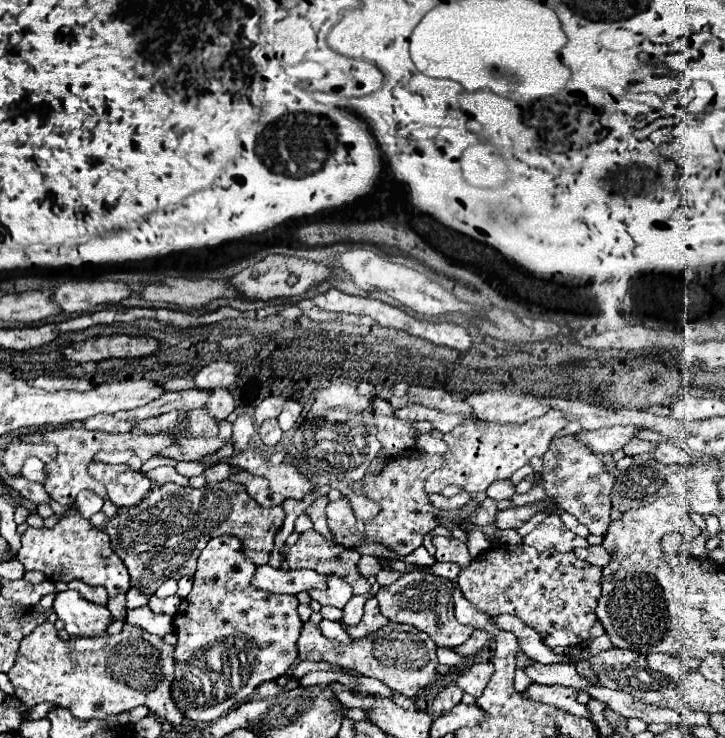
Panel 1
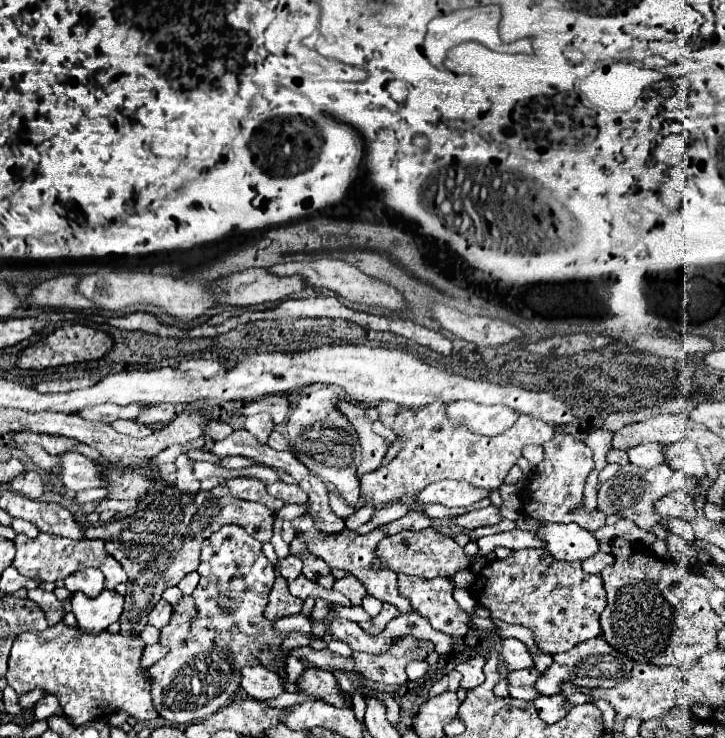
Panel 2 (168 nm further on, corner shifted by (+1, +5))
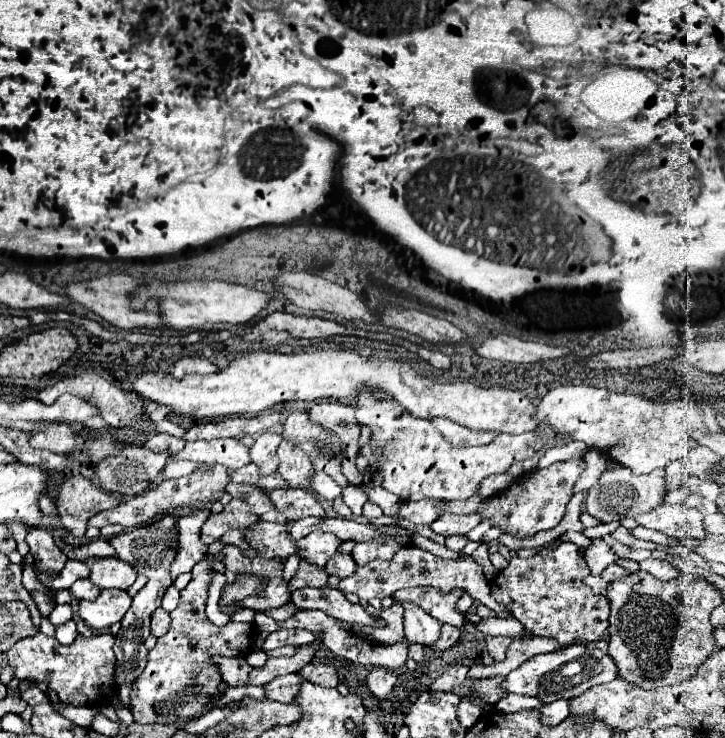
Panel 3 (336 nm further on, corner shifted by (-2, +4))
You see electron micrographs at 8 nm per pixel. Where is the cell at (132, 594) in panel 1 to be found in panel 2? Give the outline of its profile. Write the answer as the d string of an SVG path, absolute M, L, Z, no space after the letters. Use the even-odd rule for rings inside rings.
M80 591L72 593L70 607L78 621L78 629L86 633L102 633L110 623L118 621L122 615L124 597L116 591L102 591L98 597L88 599Z

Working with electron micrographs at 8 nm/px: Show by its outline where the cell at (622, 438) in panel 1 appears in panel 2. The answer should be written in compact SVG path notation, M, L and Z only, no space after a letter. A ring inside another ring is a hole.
M660 413L648 421L632 423L622 427L612 435L612 447L628 449L640 443L672 443L684 439L690 429L690 419L686 415L666 415Z

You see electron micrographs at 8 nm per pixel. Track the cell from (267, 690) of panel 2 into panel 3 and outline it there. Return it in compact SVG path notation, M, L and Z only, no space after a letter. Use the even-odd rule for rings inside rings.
M223 656L223 660L215 658L213 664L219 666L221 678L223 678L223 682L229 684L229 686L241 686L241 684L245 684L245 682L247 682L247 674L253 670L253 668L251 668L243 658L239 658L239 656L237 656L237 658L225 658L225 656Z

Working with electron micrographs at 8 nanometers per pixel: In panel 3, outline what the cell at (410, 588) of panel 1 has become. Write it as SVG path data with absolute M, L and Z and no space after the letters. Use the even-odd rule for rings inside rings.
M407 588L407 590L395 592L393 598L397 602L411 602L411 604L419 606L421 610L431 614L441 624L447 622L453 626L463 626L465 616L455 610L455 604L461 596L463 596L463 590L453 590L449 594L443 594L435 588Z

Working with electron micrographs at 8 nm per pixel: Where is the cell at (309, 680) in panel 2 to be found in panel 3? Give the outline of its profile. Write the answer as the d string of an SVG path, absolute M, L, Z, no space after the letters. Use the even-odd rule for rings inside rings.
M287 674L287 676L277 676L269 684L265 684L265 698L277 700L277 702L291 702L301 686L303 678L299 674Z

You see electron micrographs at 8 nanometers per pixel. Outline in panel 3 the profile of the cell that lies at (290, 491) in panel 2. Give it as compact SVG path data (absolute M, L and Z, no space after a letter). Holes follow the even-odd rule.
M289 488L289 490L273 490L269 494L273 506L285 514L289 520L299 520L299 518L305 518L305 516L315 516L315 518L325 518L325 512L323 508L319 506L319 502L303 492L303 490L295 490L295 488Z

